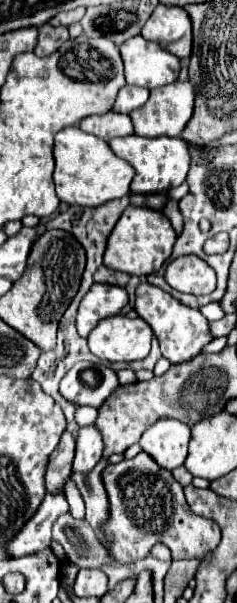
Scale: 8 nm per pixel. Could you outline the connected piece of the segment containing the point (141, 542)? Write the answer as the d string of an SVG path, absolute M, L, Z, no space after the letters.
M139 452L131 460L109 464L101 478L109 498L109 518L101 524L101 530L109 542L107 550L111 558L119 564L127 566L129 562L147 558L151 546L157 542L163 542L171 550L173 560L203 558L209 550L217 548L221 538L219 526L189 510L183 486L169 470L157 466L149 454Z

